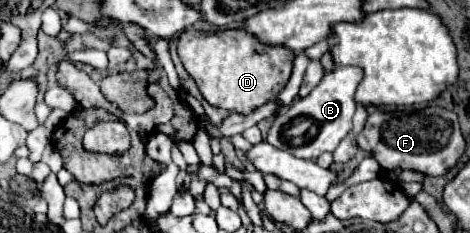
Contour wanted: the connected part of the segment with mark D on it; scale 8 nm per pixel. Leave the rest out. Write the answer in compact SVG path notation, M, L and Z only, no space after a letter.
M182 32L178 38L178 56L210 106L238 114L250 114L254 108L276 98L292 74L290 50L282 46L270 46L268 52L242 50L236 42L230 44L220 34Z

